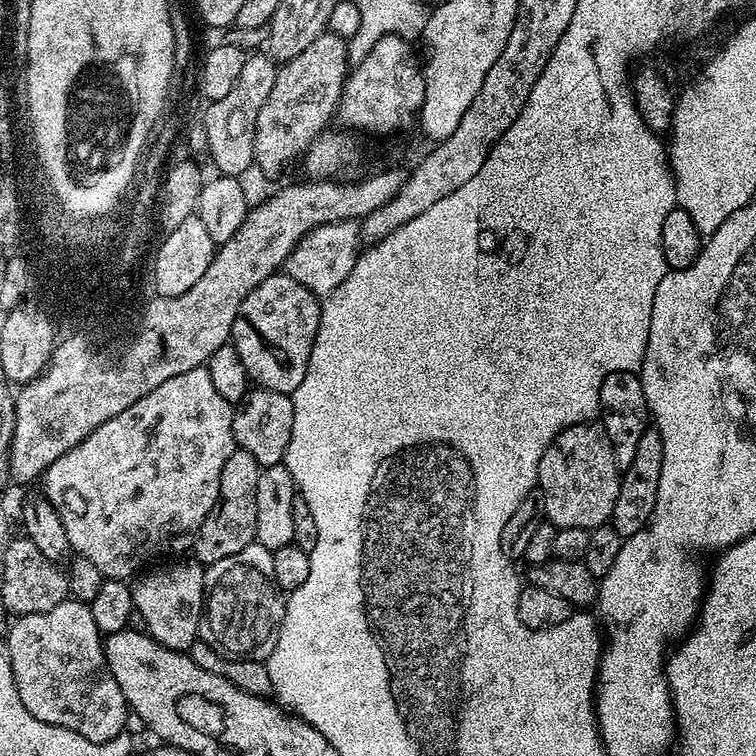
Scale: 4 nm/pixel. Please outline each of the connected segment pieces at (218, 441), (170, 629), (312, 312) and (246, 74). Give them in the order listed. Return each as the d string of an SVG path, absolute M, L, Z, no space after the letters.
M207 367L186 370L186 374L177 374L167 382L162 382L155 390L150 390L146 398L140 398L134 406L130 406L110 420L104 422L96 432L88 439L83 440L74 450L70 450L62 458L58 458L44 471L42 477L42 495L54 506L58 518L62 520L62 526L66 529L66 538L70 538L70 546L73 553L98 566L102 574L109 580L127 581L128 576L135 577L151 560L159 556L168 556L171 552L184 552L193 547L196 542L196 533L199 532L202 522L212 515L212 509L216 507L216 500L220 497L220 479L222 478L222 466L226 466L226 458L237 447L236 439L232 433L233 405L218 390L214 390L214 382L210 382L210 374Z
M199 562L191 563L172 564L169 568L158 569L157 572L145 571L135 581L137 584L131 585L135 615L144 619L143 627L148 635L167 648L191 649L193 642L198 638L199 632L196 631L199 628L201 631L202 628L202 617L206 612L205 565Z
M283 274L266 278L266 282L254 286L254 290L246 294L240 312L234 318L230 342L238 350L238 358L242 358L247 379L253 385L289 394L298 390L298 386L302 386L302 378L306 378L306 370L310 362L310 350L318 334L320 305L321 301L318 297L310 290L306 290L302 282L294 282L294 278Z
M267 54L249 55L246 66L242 66L242 74L238 74L238 82L223 98L211 101L202 112L202 140L208 143L208 152L212 155L215 171L222 176L243 177L243 172L253 167L254 134L256 133L256 119L266 106L266 98L270 98L270 90L274 90L277 61Z

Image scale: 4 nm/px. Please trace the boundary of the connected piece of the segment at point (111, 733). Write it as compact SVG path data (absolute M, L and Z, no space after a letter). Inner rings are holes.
M69 598L54 610L18 616L11 622L6 653L13 666L18 698L34 718L74 730L99 744L125 731L130 709L108 668L106 644L89 605Z

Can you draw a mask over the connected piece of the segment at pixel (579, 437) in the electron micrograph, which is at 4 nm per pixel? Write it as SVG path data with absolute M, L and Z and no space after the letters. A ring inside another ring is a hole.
M589 422L587 424L575 424L569 428L563 428L550 442L550 446L542 454L542 462L538 466L538 491L544 497L544 515L547 523L554 525L558 530L561 528L600 528L603 524L609 523L612 519L612 511L614 510L614 502L618 498L618 490L620 489L620 477L622 470L616 464L614 458L614 450L612 449L612 439L606 434L603 424L599 422Z

